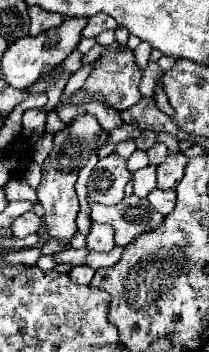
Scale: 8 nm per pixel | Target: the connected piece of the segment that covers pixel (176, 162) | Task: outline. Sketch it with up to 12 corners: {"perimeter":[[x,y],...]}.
{"perimeter":[[167,155],[157,165],[157,187],[177,189],[187,157]]}

